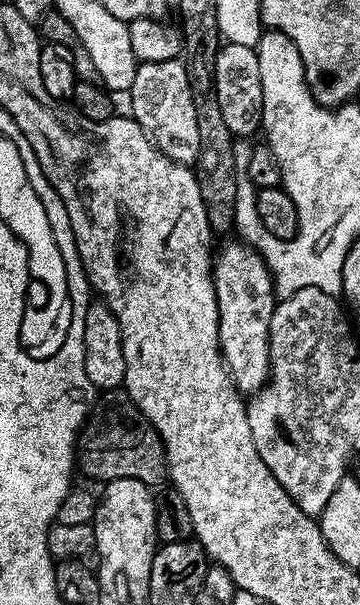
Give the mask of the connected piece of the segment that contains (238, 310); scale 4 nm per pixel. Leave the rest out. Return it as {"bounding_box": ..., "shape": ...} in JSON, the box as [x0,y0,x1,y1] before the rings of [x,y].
{"bounding_box":[213,240,277,379],"shape":[[[234,240],[228,246],[223,246],[213,258],[213,277],[215,279],[215,295],[217,296],[217,308],[219,309],[219,345],[228,367],[233,368],[234,373],[240,379],[268,377],[271,368],[269,356],[269,324],[277,305],[275,285],[271,282],[271,274],[263,258],[250,245],[242,241]]]}

